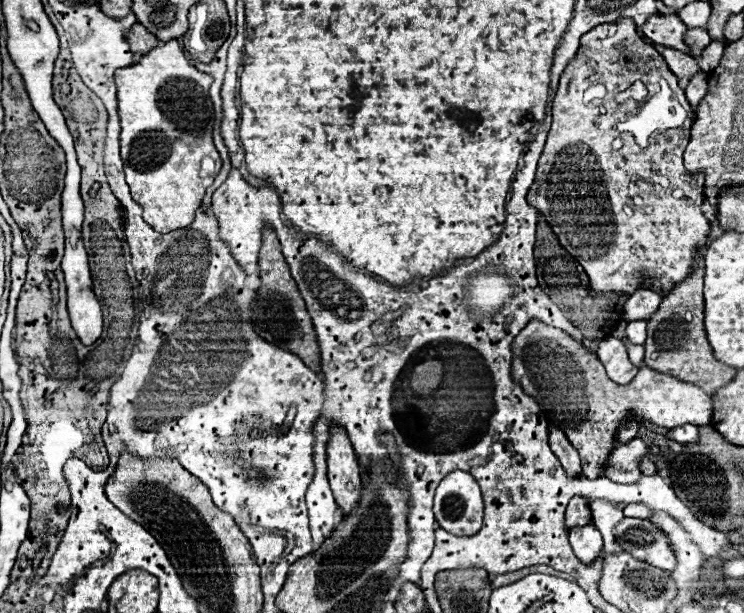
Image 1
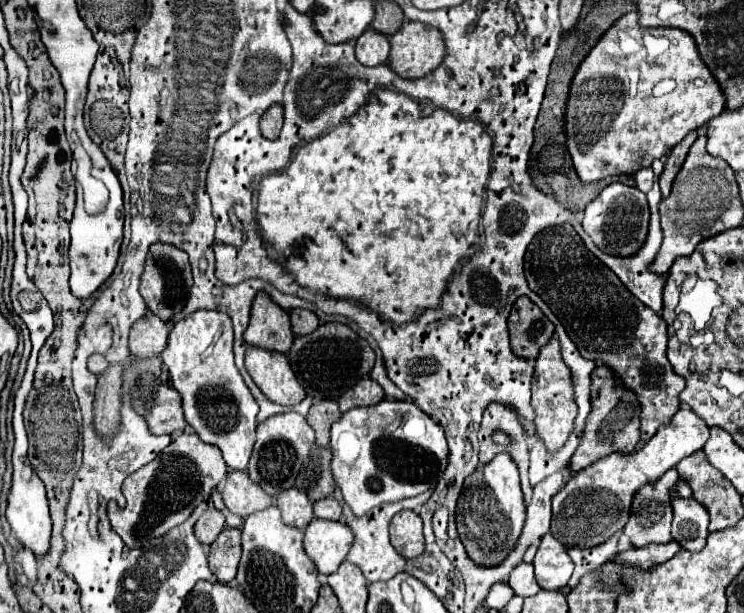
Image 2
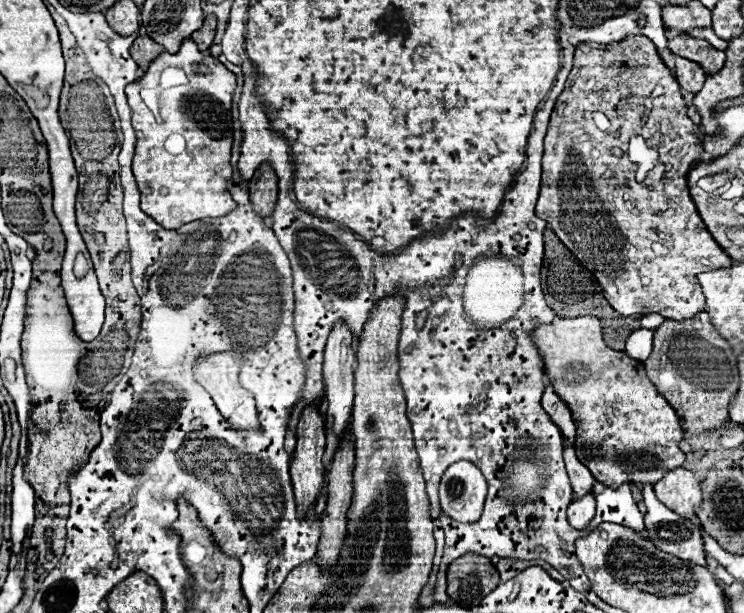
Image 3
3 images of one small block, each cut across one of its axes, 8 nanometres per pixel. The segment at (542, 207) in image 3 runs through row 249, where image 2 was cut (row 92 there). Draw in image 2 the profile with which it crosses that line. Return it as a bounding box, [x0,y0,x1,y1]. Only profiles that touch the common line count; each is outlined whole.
[564,12,724,182]

